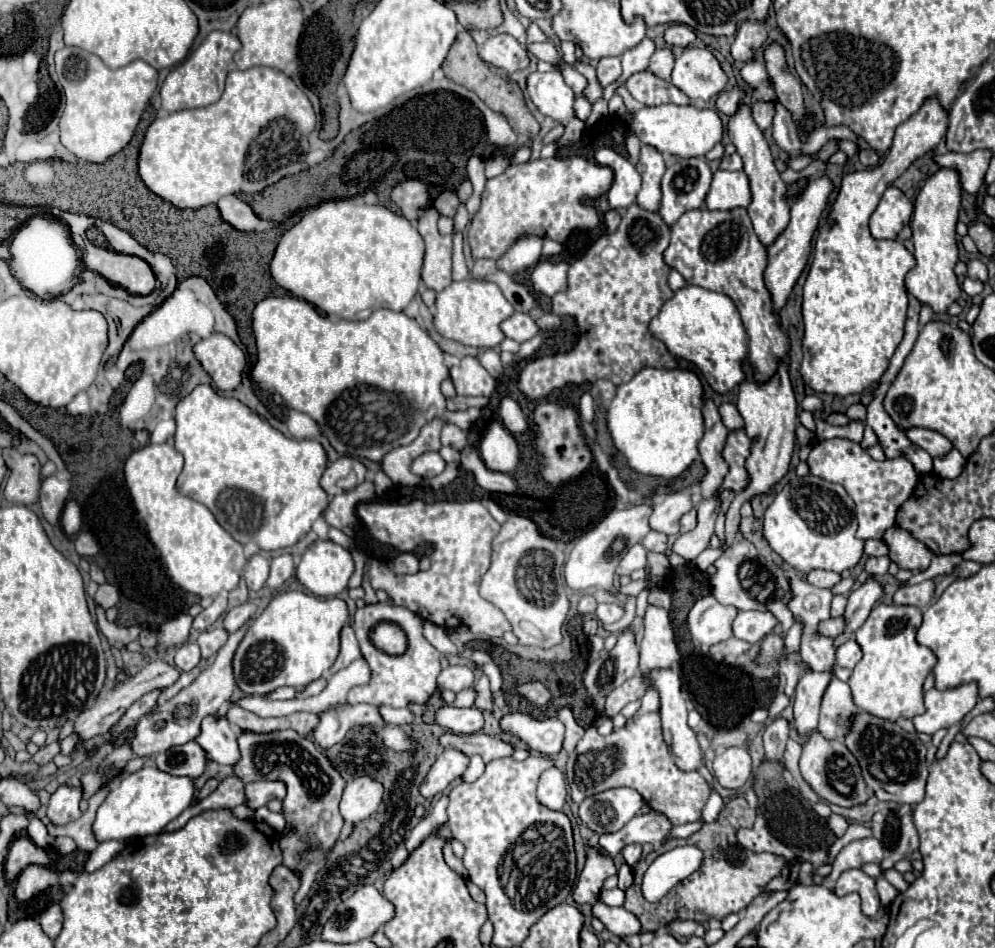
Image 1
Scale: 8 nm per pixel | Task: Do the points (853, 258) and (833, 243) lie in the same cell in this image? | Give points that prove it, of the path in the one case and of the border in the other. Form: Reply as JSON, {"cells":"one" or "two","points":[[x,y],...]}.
{"cells":"one","points":[[845,250]]}

